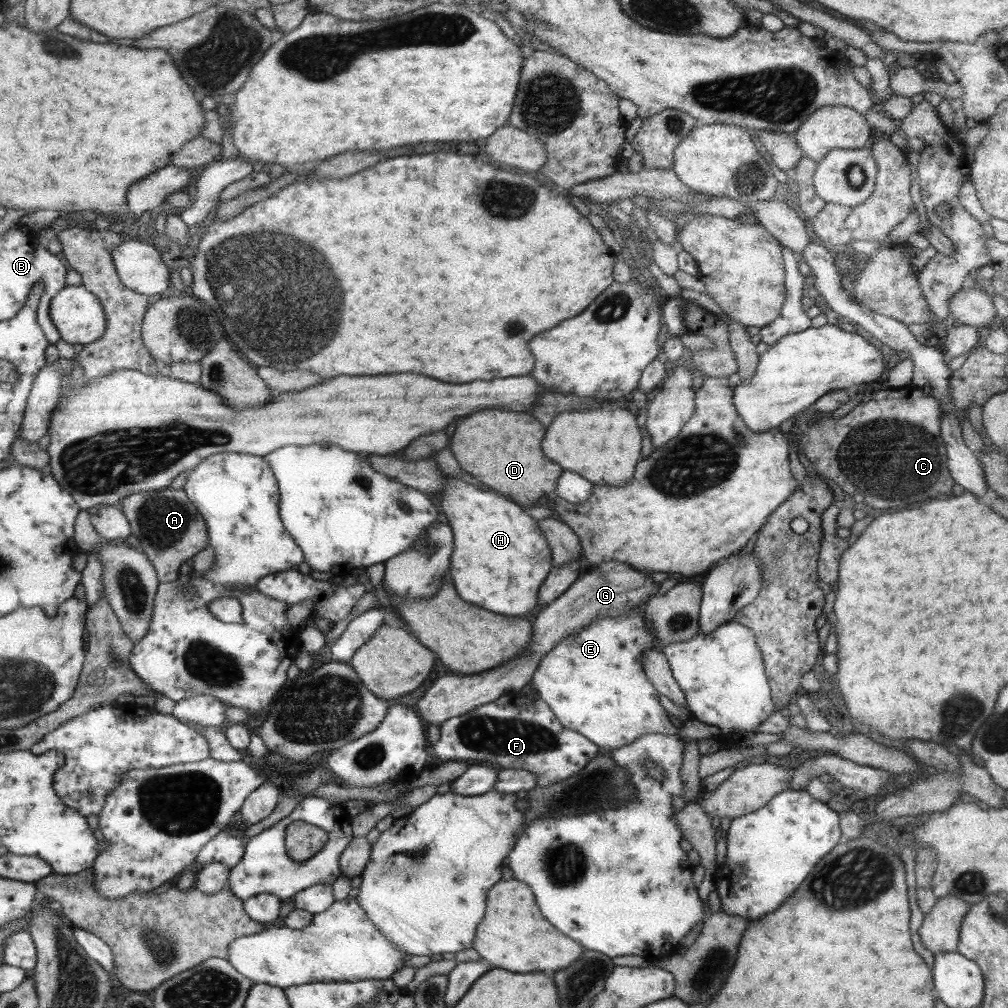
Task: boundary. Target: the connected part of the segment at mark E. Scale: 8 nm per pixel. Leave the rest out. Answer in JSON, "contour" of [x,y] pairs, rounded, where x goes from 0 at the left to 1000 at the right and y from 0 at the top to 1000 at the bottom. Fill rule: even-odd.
{"contour":[[[636,597],[626,601],[613,611],[595,611],[573,627],[566,627],[537,653],[527,675],[532,680],[535,691],[548,703],[558,720],[578,728],[599,748],[621,738],[629,738],[635,729],[643,727],[675,730],[673,722],[655,698],[654,687],[637,663],[636,649],[641,644],[649,644],[650,636],[650,631],[643,626],[645,622],[641,622],[641,615],[638,614],[640,599]]]}

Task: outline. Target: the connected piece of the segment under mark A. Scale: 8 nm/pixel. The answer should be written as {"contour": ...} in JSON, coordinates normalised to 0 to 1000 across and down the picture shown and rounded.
{"contour":[[[165,483],[127,491],[119,496],[118,503],[128,516],[130,530],[138,536],[141,548],[155,564],[158,576],[177,575],[179,561],[207,542],[205,520],[183,485]]]}

